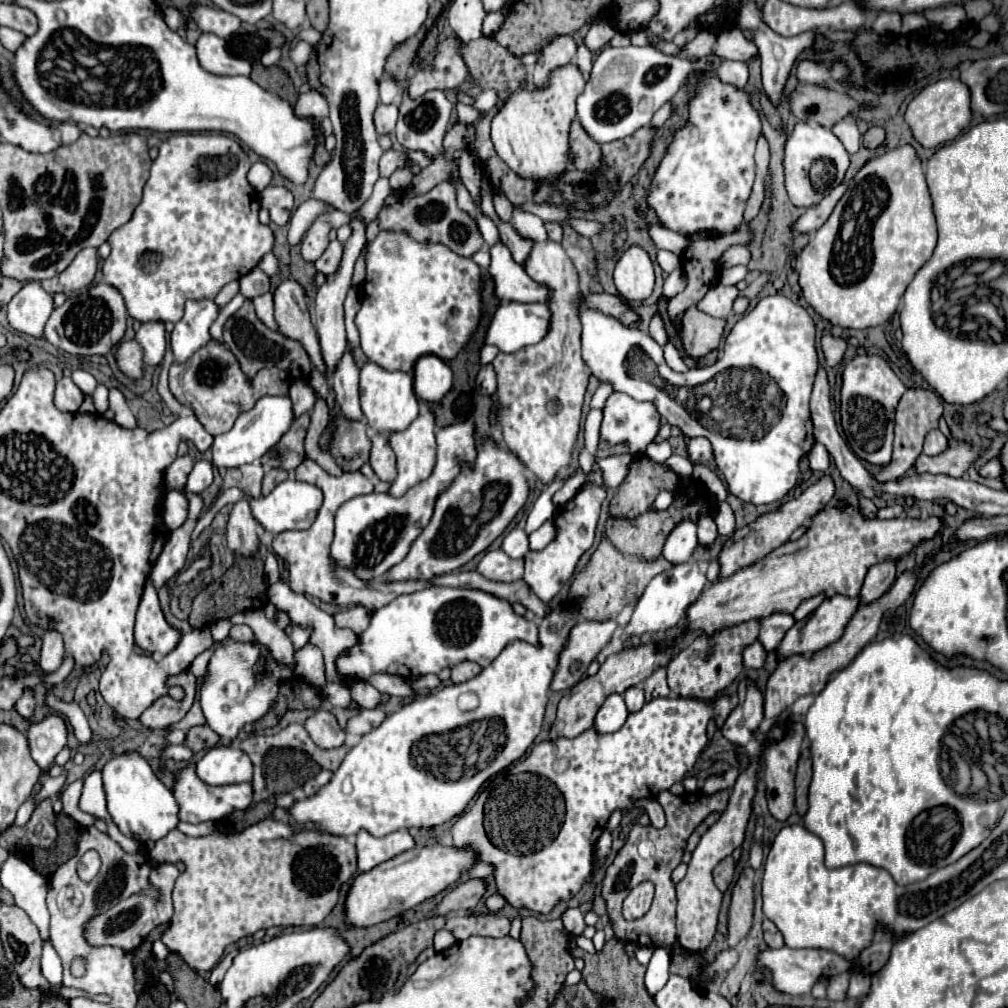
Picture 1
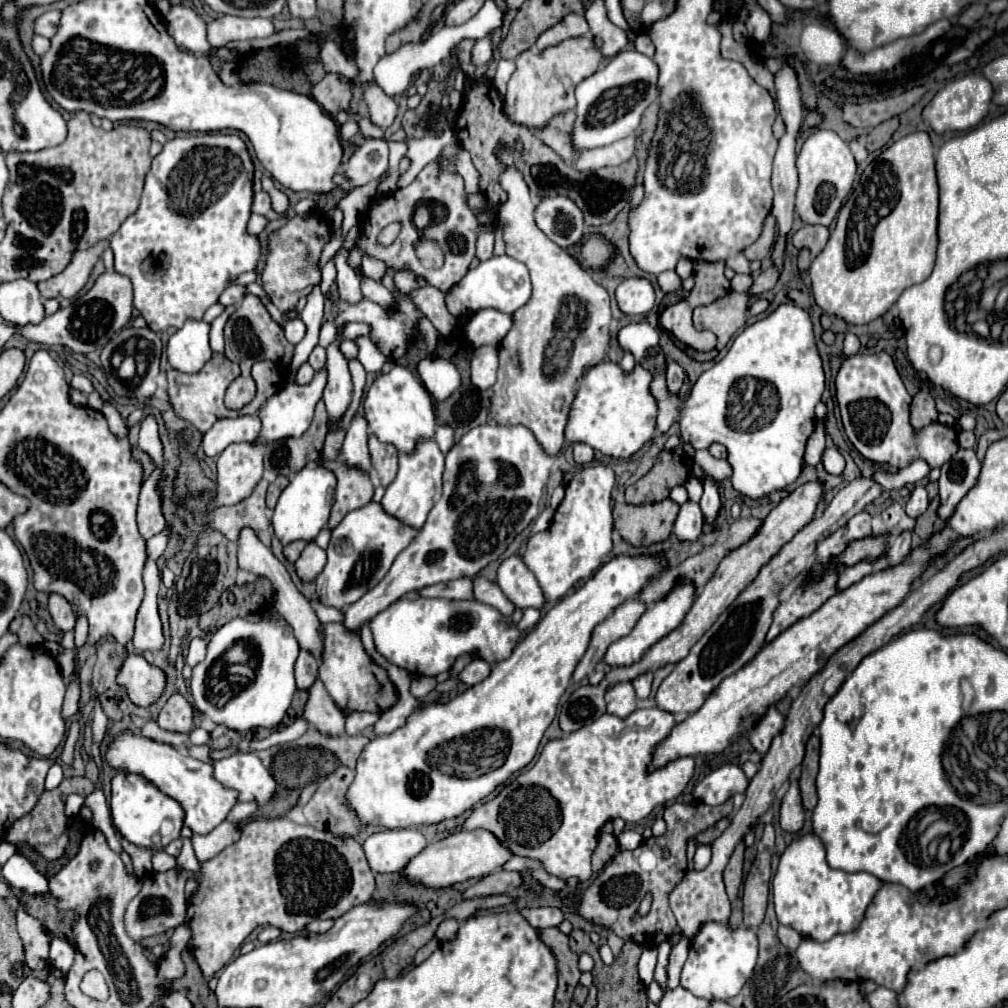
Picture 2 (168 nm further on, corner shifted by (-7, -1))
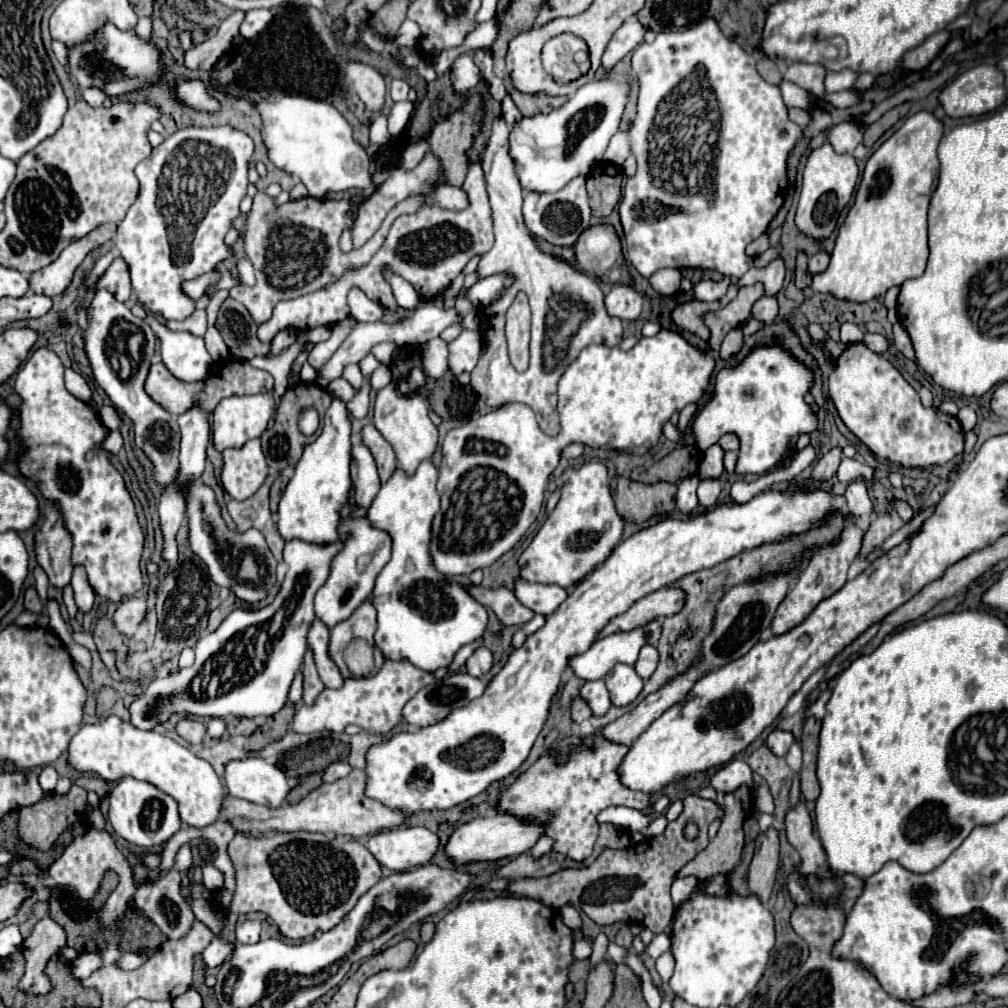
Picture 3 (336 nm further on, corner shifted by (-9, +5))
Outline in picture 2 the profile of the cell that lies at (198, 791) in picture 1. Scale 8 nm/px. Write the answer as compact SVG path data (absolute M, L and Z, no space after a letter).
M124 731L120 737L116 737L108 745L106 759L112 767L116 767L120 771L138 773L138 775L150 779L162 793L176 799L186 813L184 825L188 825L198 835L210 833L216 825L220 825L228 817L232 807L238 803L238 793L234 789L222 787L208 773L208 763L186 757L166 743L158 743L158 741L146 739L142 735L134 735L130 731Z

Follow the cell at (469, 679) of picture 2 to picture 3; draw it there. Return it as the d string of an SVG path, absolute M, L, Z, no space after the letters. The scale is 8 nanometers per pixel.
M480 647L472 653L472 657L466 661L466 671L472 677L482 677L492 669L492 653L486 647Z

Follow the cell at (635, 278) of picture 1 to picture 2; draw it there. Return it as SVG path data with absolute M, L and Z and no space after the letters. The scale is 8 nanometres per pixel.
M630 277L618 285L616 299L622 313L648 313L654 307L654 287L646 277Z

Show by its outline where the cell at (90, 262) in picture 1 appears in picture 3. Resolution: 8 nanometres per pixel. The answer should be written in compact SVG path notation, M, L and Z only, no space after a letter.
M104 223L98 225L92 233L84 235L82 239L70 243L52 265L46 265L44 269L38 269L36 273L30 275L30 291L38 295L62 295L66 287L72 281L72 275L76 267L82 263L82 259L94 249L100 247L102 243L110 241L116 235L116 223Z

